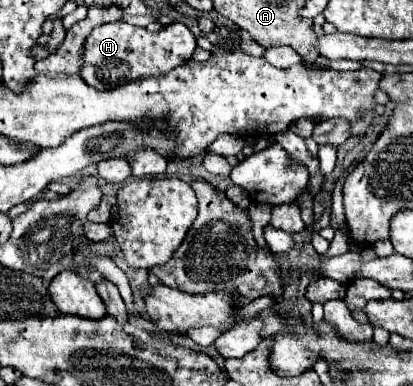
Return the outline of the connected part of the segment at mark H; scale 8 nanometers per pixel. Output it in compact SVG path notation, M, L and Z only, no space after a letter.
M124 21L104 23L90 31L82 49L80 77L94 89L116 89L128 81L142 77L164 75L174 67L186 63L196 49L196 37L182 23L172 23L158 33L148 33L142 27L132 27Z

